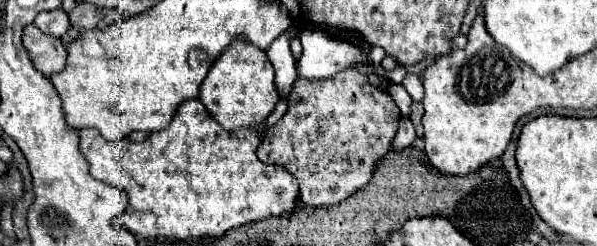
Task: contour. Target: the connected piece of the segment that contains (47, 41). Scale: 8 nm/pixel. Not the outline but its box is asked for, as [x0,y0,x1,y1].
[23,25,67,77]

